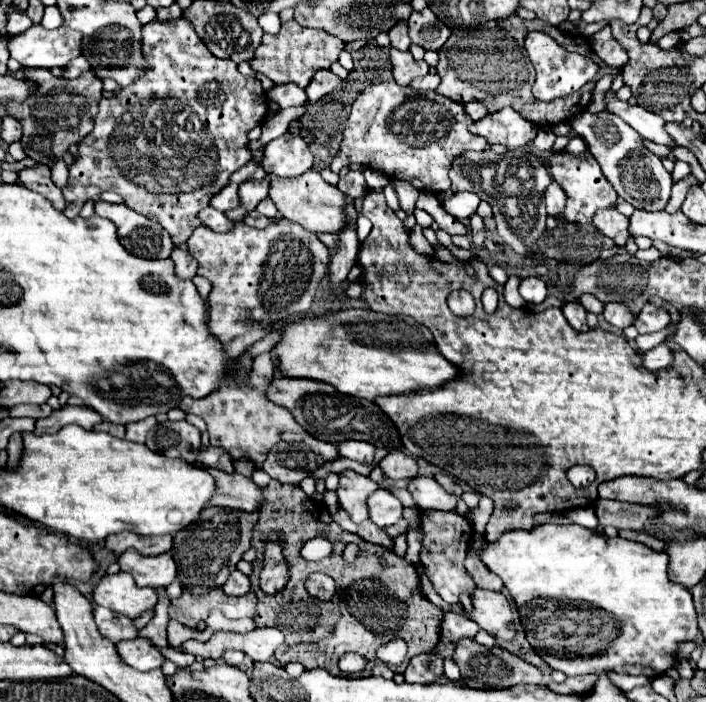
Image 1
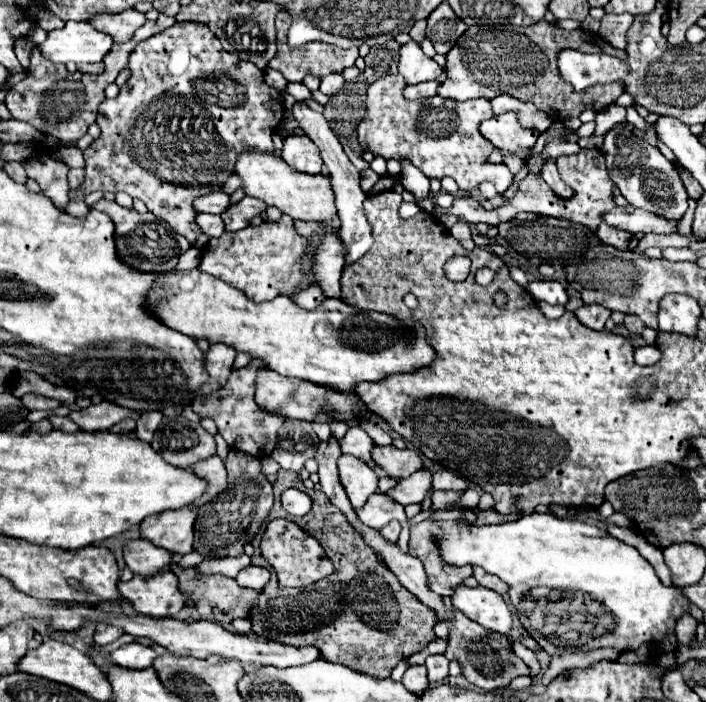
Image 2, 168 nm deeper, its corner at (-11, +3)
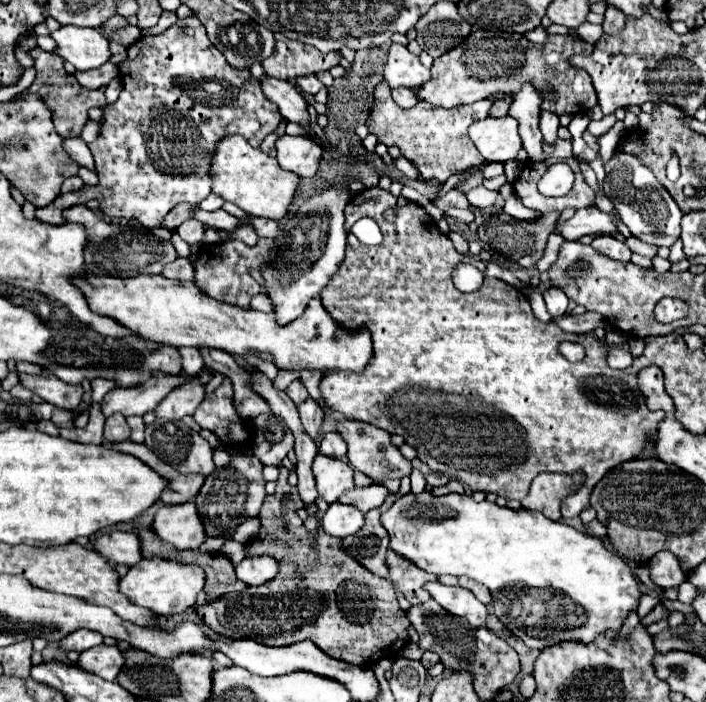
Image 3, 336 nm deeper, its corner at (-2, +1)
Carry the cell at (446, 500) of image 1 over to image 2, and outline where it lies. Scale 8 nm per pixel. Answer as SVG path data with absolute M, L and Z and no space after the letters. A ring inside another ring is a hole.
M420 469L412 477L400 479L394 489L386 491L386 495L406 507L408 503L422 503L430 489L432 489L432 473L428 469Z

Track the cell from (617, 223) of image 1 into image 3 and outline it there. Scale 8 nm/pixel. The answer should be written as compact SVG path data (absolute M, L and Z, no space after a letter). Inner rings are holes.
M605 235L595 237L591 247L595 247L597 251L601 251L603 255L607 255L611 259L619 259L619 261L629 261L631 259L629 247L623 241L615 239L615 237L605 237Z

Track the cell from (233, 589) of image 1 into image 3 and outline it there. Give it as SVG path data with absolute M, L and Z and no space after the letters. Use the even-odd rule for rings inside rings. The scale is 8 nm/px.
M269 555L247 557L235 567L235 573L245 585L263 585L277 575L277 563Z

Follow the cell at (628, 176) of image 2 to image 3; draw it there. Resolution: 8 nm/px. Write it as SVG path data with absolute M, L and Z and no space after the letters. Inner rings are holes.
M617 149L613 157L605 163L605 173L607 177L603 181L603 193L611 199L621 221L631 229L635 237L659 247L669 247L675 239L679 239L679 223L683 211L669 195L669 191L657 181L653 171L647 165L643 165L637 155Z

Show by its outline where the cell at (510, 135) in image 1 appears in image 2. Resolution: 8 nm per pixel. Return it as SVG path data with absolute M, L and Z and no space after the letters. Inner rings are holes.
M516 113L496 115L488 121L480 123L480 133L498 149L514 153L518 157L526 157L526 153L534 147L538 133L534 129L524 129L516 117Z

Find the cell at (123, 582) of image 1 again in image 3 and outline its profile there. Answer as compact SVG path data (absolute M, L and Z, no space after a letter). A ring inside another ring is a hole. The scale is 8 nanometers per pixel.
M141 559L129 573L119 581L119 591L127 595L135 605L149 609L155 615L179 615L195 605L197 593L203 589L205 575L195 565L179 565L163 559Z

